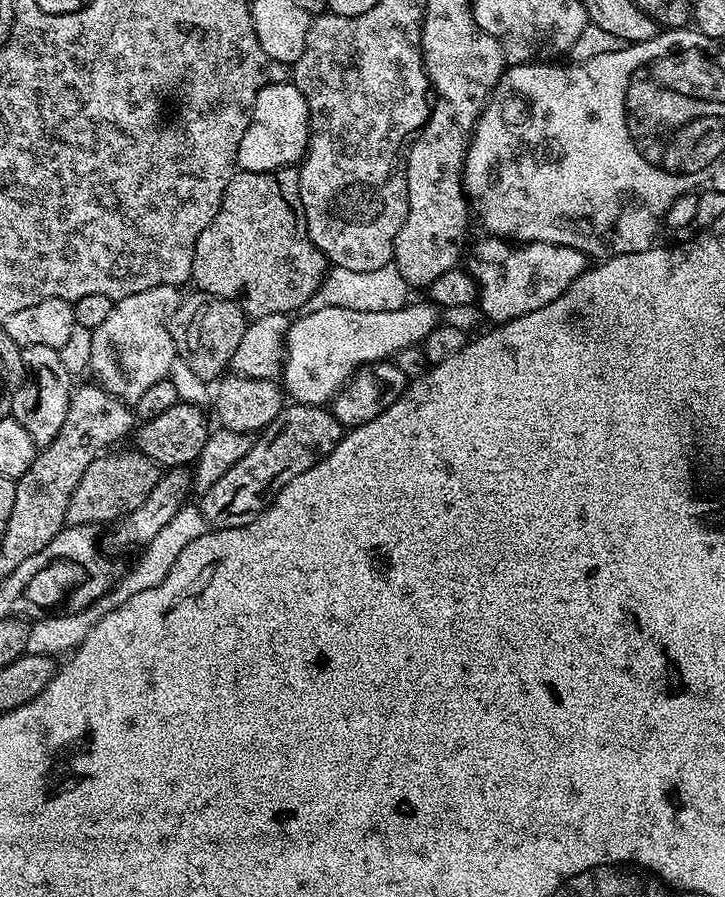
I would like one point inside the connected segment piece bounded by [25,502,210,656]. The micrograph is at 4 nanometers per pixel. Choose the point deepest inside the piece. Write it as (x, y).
(51, 635)

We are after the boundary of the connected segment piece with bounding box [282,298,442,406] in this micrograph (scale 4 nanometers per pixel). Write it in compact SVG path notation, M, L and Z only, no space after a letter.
M421 298L417 304L408 302L396 312L388 310L354 310L342 306L326 306L325 309L305 311L297 315L288 325L288 337L284 340L284 366L282 388L297 404L324 406L331 402L353 374L366 364L377 364L379 360L395 357L404 348L423 345L424 339L442 322L441 309L431 300Z

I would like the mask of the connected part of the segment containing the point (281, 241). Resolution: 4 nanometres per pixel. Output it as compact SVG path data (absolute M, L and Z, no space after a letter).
M295 171L241 172L230 178L218 214L202 230L194 250L192 280L201 292L232 300L248 318L266 314L295 313L303 309L324 280L326 261L308 237L304 207L300 201L300 178Z

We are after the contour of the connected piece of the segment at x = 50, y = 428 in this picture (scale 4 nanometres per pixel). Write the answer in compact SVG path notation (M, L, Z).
M30 346L21 351L20 357L24 363L24 380L14 394L10 415L18 422L22 422L22 426L30 434L30 438L34 438L37 449L42 449L50 442L54 442L54 438L58 436L58 430L62 430L62 422L66 422L66 410L70 406L74 391L74 383L72 384L74 376L63 364L59 351L50 346Z

